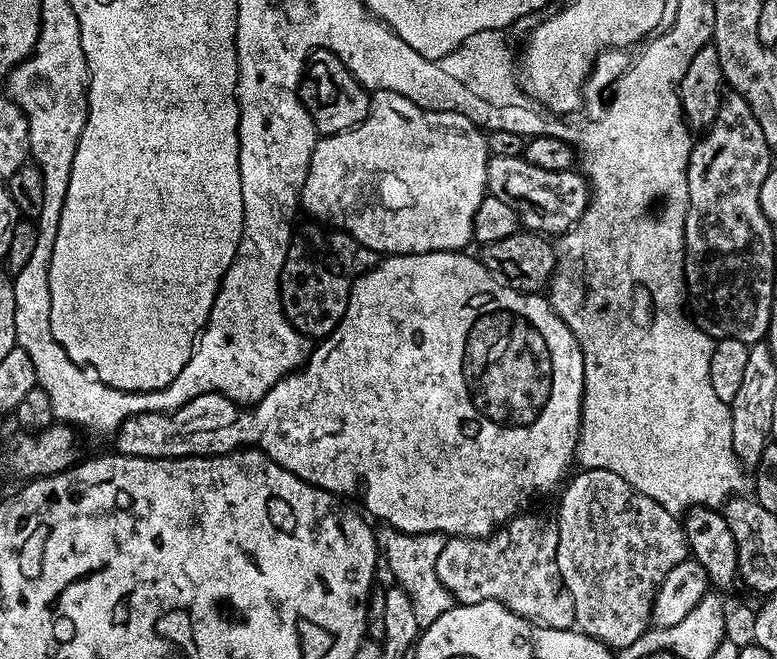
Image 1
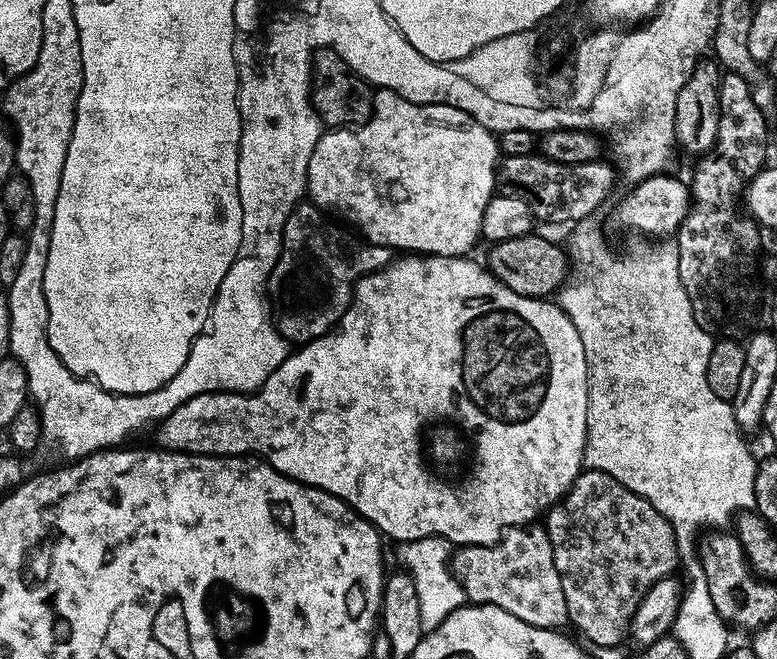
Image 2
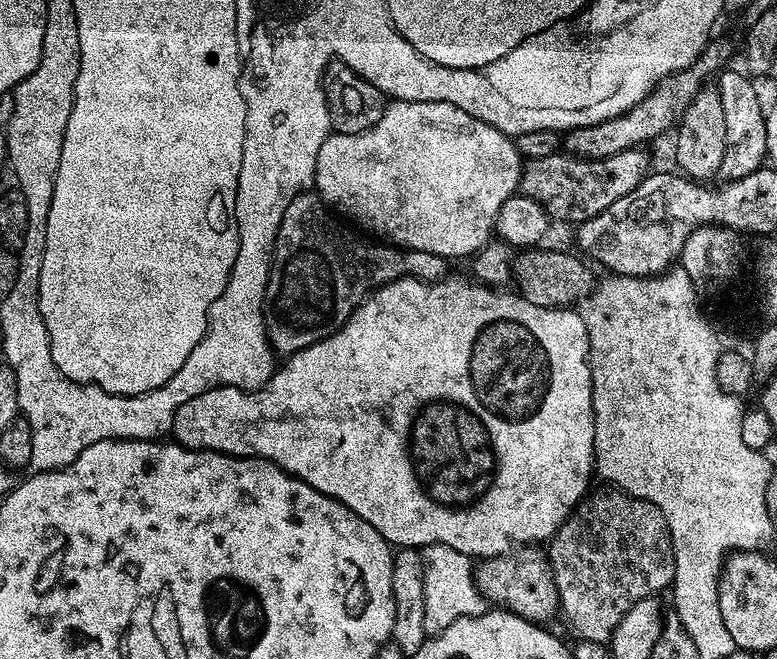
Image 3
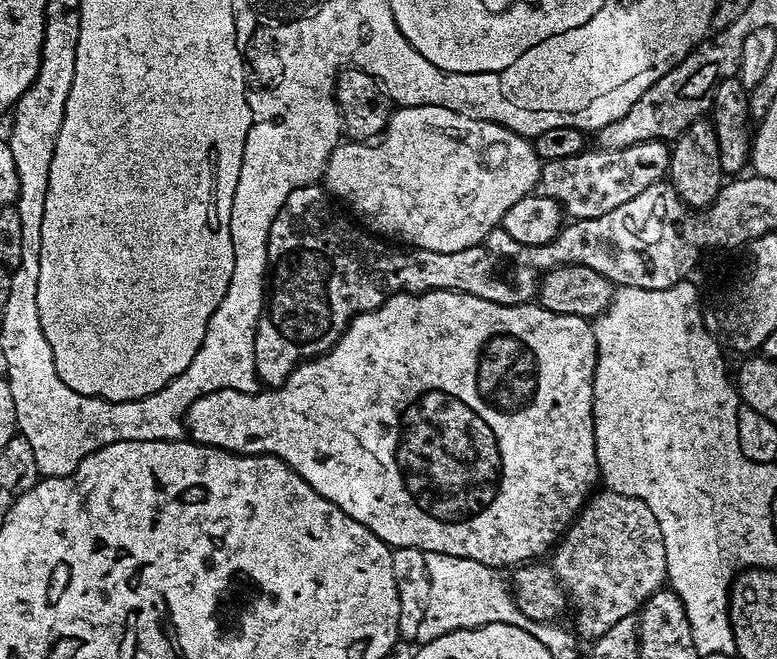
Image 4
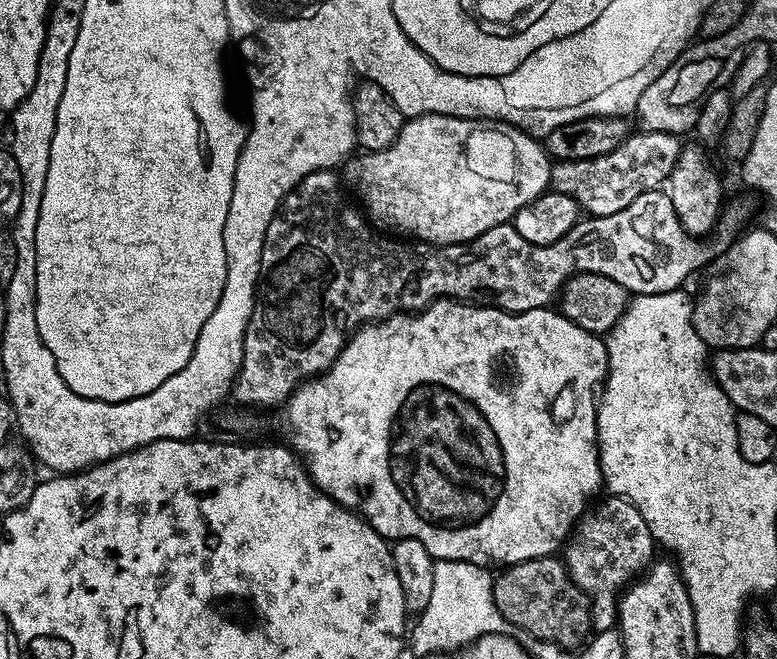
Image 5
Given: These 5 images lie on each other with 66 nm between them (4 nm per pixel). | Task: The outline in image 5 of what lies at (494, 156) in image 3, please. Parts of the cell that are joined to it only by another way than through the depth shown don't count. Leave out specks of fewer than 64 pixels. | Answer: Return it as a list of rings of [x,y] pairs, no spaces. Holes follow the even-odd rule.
[[[426,114],[405,119],[398,138],[386,150],[353,155],[343,165],[342,180],[356,191],[367,219],[377,229],[426,244],[467,244],[486,230],[509,223],[522,206],[549,191],[552,165],[543,143],[515,124]]]

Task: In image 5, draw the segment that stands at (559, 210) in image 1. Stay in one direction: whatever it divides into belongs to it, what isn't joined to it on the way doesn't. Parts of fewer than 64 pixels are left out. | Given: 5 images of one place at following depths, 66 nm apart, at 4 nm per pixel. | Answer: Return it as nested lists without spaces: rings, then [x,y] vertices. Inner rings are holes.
[[[636,130],[626,142],[622,142],[622,146],[618,146],[618,150],[610,150],[610,154],[574,162],[555,161],[550,188],[566,194],[566,198],[574,198],[576,205],[588,216],[618,214],[618,210],[626,210],[634,198],[642,198],[642,194],[655,192],[667,185],[670,174],[676,168],[681,147],[681,137],[674,134]]]

